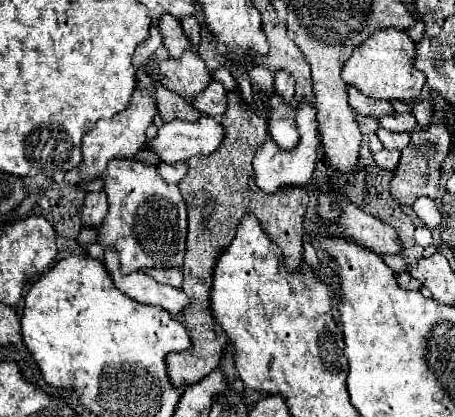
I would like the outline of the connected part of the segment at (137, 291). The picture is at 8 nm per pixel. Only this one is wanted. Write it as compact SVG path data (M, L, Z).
M104 247L104 265L110 277L114 279L114 285L118 287L118 291L126 293L134 301L158 305L168 313L180 313L184 305L188 305L188 299L180 289L158 283L156 279L150 279L150 275L146 275L144 271L122 275L118 267L118 255L112 247Z

